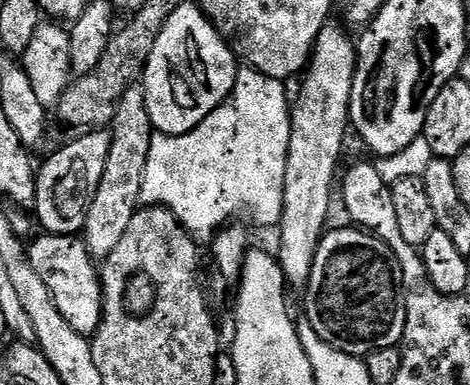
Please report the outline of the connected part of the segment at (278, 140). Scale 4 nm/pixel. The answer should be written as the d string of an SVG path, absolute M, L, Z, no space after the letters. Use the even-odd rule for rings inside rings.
M241 68L229 99L186 134L154 133L147 168L143 172L141 206L163 206L171 211L194 239L212 239L230 221L232 214L253 214L261 226L276 227L285 211L287 152L291 144L291 98L285 95L286 83L268 78L263 72Z

